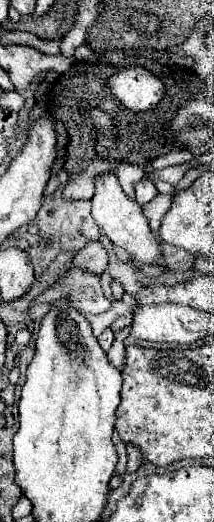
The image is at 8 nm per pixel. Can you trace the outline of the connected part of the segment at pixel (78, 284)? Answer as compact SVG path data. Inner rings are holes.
M73 266L67 278L61 280L61 286L53 286L51 290L45 290L35 298L35 302L51 302L65 296L65 300L71 300L75 306L79 306L83 314L101 314L109 310L111 302L103 296L103 288L99 280L101 280L99 274Z

